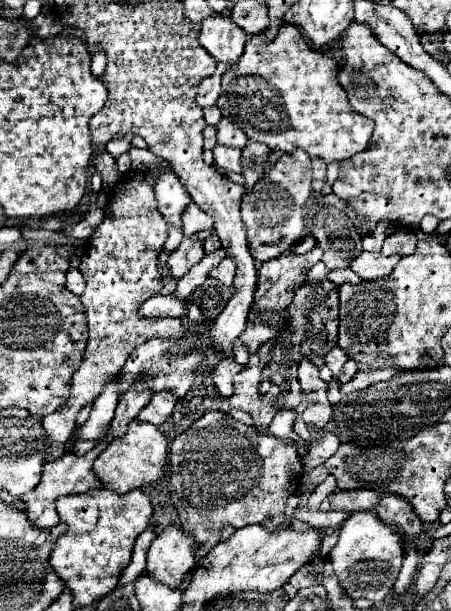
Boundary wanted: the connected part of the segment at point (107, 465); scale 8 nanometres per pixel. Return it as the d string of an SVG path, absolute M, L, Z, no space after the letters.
M132 420L128 432L120 438L114 438L112 444L108 444L106 450L96 458L94 472L100 476L106 488L116 490L118 494L126 494L128 490L160 482L166 474L166 460L168 460L168 444L164 434L152 424Z

